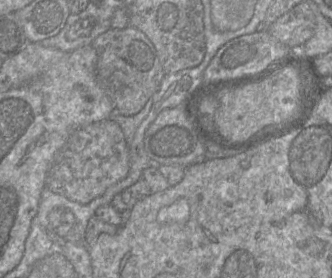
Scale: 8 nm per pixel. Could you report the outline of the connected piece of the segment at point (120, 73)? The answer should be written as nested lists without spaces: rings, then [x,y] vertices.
[[[110,28],[91,43],[97,54],[96,79],[113,105],[113,112],[123,116],[138,113],[159,88],[166,75],[157,52],[147,36],[137,28]]]

